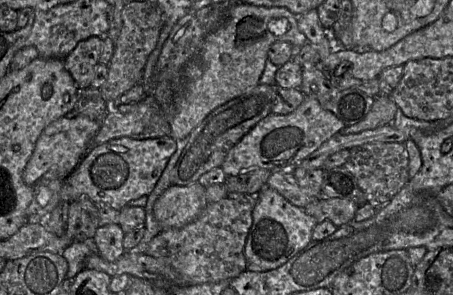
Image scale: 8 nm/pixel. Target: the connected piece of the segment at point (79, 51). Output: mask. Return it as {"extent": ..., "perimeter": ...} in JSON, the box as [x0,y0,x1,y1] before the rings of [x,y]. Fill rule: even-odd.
{"extent":[63,37,102,90],"perimeter":[[[90,37],[80,41],[63,61],[79,90],[87,89],[94,78],[102,50],[102,37]]]}

